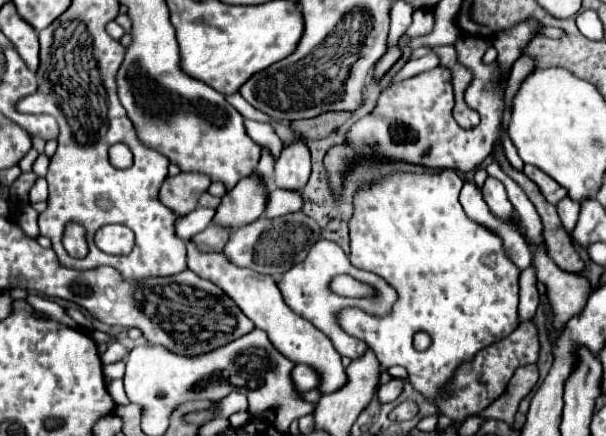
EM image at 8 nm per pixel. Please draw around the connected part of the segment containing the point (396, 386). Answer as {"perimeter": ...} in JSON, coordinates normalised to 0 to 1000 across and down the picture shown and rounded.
{"perimeter":[[[647,867],[640,881],[630,881],[624,890],[627,922],[647,922],[660,908],[660,899],[663,899],[663,872],[653,872],[653,867]]]}

